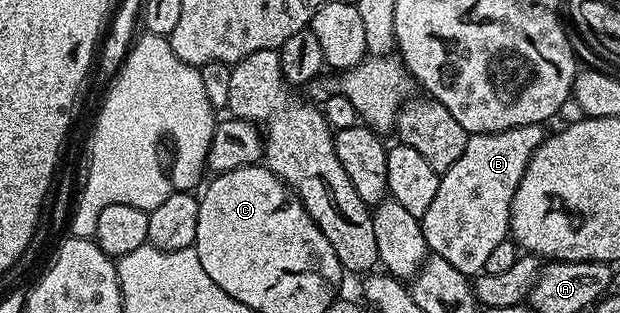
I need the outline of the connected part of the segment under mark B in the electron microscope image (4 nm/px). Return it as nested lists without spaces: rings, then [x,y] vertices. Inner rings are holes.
[[[540,124],[470,135],[467,150],[463,150],[463,155],[451,166],[451,170],[440,173],[439,190],[435,190],[431,206],[427,206],[427,214],[419,218],[426,246],[432,255],[447,258],[447,262],[451,262],[455,270],[470,278],[484,273],[487,257],[495,251],[499,242],[503,242],[510,235],[509,215],[515,190],[531,162],[534,150],[542,144],[546,135],[546,129]]]

